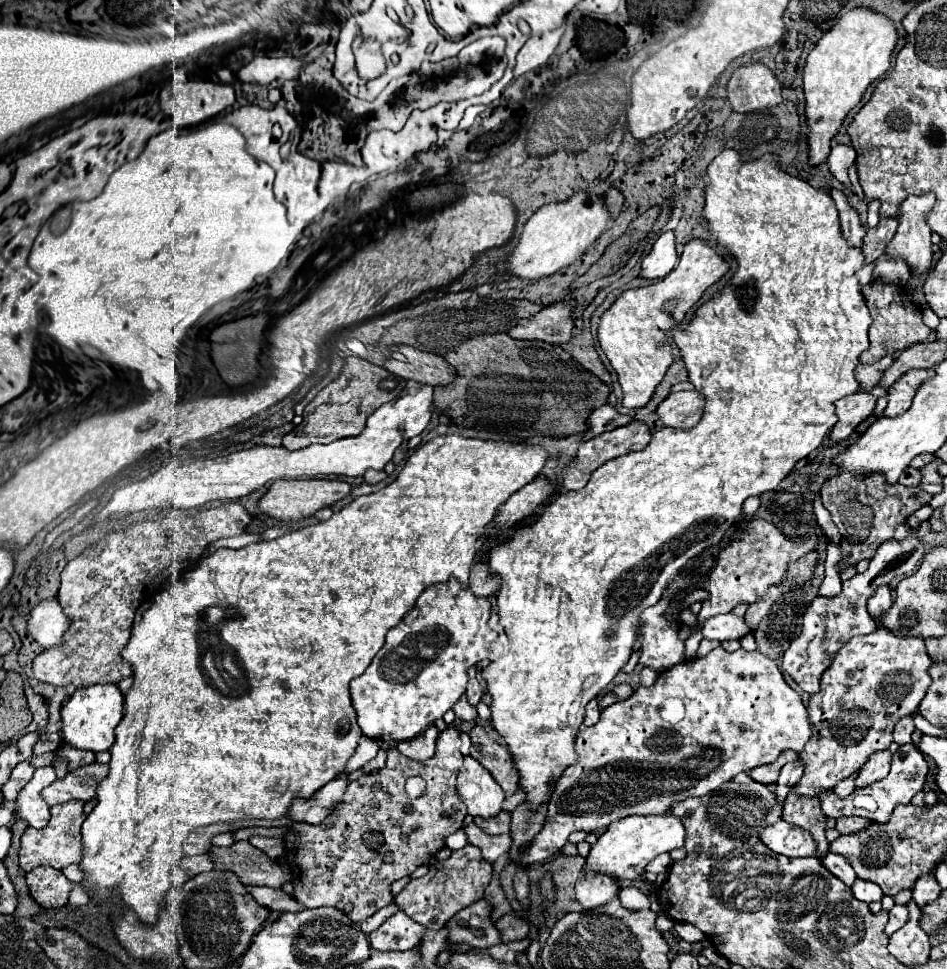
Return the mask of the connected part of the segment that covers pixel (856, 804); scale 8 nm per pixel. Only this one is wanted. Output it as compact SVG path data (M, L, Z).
M907 744L907 746L899 746L899 750L895 752L895 760L891 764L891 772L865 788L855 788L847 798L839 798L833 790L823 790L823 794L819 794L819 802L821 802L821 810L825 816L829 818L841 818L841 816L863 816L871 822L887 822L893 808L899 804L909 804L911 798L923 790L925 786L925 778L927 778L927 760L925 756L915 748L915 744Z

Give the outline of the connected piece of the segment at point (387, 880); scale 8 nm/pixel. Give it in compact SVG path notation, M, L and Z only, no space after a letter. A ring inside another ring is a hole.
M449 726L437 738L435 756L423 762L409 760L399 754L397 748L389 750L387 764L383 770L375 774L365 774L359 780L353 780L343 796L341 806L321 824L303 824L295 822L285 834L285 852L287 864L293 868L293 890L299 904L305 908L333 906L343 910L353 922L363 922L379 908L389 906L395 898L389 886L403 876L411 876L421 864L429 864L439 850L445 848L445 838L457 832L463 826L463 818L467 816L467 808L461 798L457 798L457 772L463 764L463 754L459 752L461 740L459 730ZM409 776L423 776L427 780L427 792L409 802L405 796L405 780Z

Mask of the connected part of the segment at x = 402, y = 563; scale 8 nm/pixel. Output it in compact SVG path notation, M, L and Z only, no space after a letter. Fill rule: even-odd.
M437 436L437 438L429 440L427 444L419 446L419 448L411 454L411 458L407 460L407 464L405 464L403 470L399 472L399 476L397 476L389 486L385 486L383 490L373 492L373 494L367 494L367 496L359 496L359 498L355 498L353 502L345 504L345 506L343 506L339 512L335 512L329 520L319 522L319 524L313 524L313 526L299 528L299 530L289 532L289 534L285 534L285 536L281 536L281 538L275 538L275 540L271 540L271 542L257 542L257 544L251 544L251 546L245 546L245 548L239 548L239 550L231 550L231 548L227 548L227 550L223 548L223 550L221 550L221 548L219 548L215 554L211 554L211 556L207 556L207 558L203 558L203 560L199 560L195 566L191 566L187 572L183 572L177 580L169 582L159 594L155 594L151 608L143 614L141 622L137 622L137 624L133 626L131 638L129 638L127 646L125 646L123 652L121 652L123 660L129 662L131 668L133 668L133 678L135 678L135 682L133 682L131 690L125 694L125 712L123 712L125 716L123 716L123 720L121 720L121 722L117 724L117 728L115 728L115 730L117 730L117 740L115 740L115 744L111 746L109 774L99 782L99 786L97 786L97 806L95 806L93 812L87 816L87 820L83 822L83 838L85 838L85 840L83 840L83 858L81 858L81 862L79 862L79 868L81 868L81 872L83 872L81 886L83 886L83 890L87 892L87 896L91 898L91 902L93 902L97 908L101 908L101 912L107 916L107 920L109 920L111 926L115 926L113 922L119 918L119 910L121 910L121 908L127 908L127 906L129 906L131 912L137 914L137 918L139 918L143 924L147 924L147 926L155 926L155 924L157 924L159 912L161 912L163 908L169 906L167 894L169 894L171 890L173 890L173 892L181 892L183 886L185 886L187 880L189 880L189 874L187 874L187 872L181 872L181 870L177 868L177 864L185 858L185 854L183 854L183 844L187 842L189 834L191 834L195 828L209 826L209 824L215 824L215 822L239 822L239 820L261 820L261 818L265 818L265 820L275 820L275 818L283 818L283 816L289 814L291 804L293 804L295 798L311 798L311 794L315 794L315 790L319 790L319 786L323 786L325 782L329 782L331 778L335 778L335 776L345 768L347 760L355 754L355 748L357 748L357 744L359 744L359 740L361 740L361 736L363 736L363 732L359 730L357 718L355 718L355 708L351 706L349 682L365 672L365 668L371 664L371 660L375 658L375 654L383 648L387 630L391 630L393 626L397 626L399 620L403 620L403 616L413 608L417 596L419 596L423 590L427 590L427 588L433 586L433 584L447 582L451 576L457 576L457 580L461 582L461 586L465 586L465 588L469 586L467 580L469 580L471 564L473 564L477 552L481 550L481 546L483 546L483 542L485 542L485 538L487 538L487 536L485 536L485 528L493 526L495 516L497 516L497 512L499 512L499 506L501 506L513 492L517 492L519 488L523 488L527 482L531 482L531 480L543 470L547 458L549 458L549 454L547 454L547 450L545 450L543 446L527 446L527 444L517 444L517 442L481 440L481 438L465 438L465 436ZM225 644L227 644L227 648L235 654L235 660L239 660L239 662L225 662ZM207 658L211 658L211 662L213 662L213 666L219 670L221 678L217 678L217 676L215 676L215 678L209 678L209 676L211 676L211 674L209 674L211 664L207 666ZM115 890L119 892L121 906L113 904L113 892L115 892Z

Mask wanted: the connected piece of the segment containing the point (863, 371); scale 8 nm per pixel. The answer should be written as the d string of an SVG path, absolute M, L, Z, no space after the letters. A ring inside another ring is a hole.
M887 354L887 358L881 358L873 364L859 364L857 366L857 380L861 382L861 390L869 390L875 384L879 384L883 372L893 364L893 354Z

